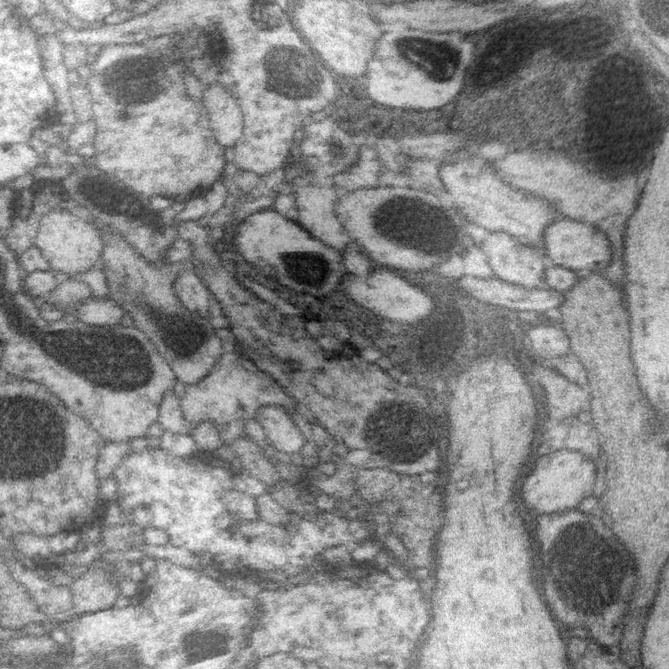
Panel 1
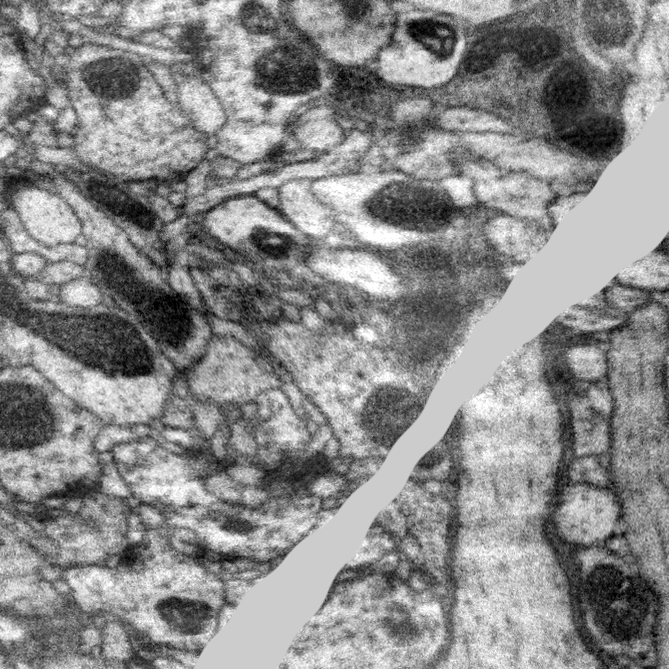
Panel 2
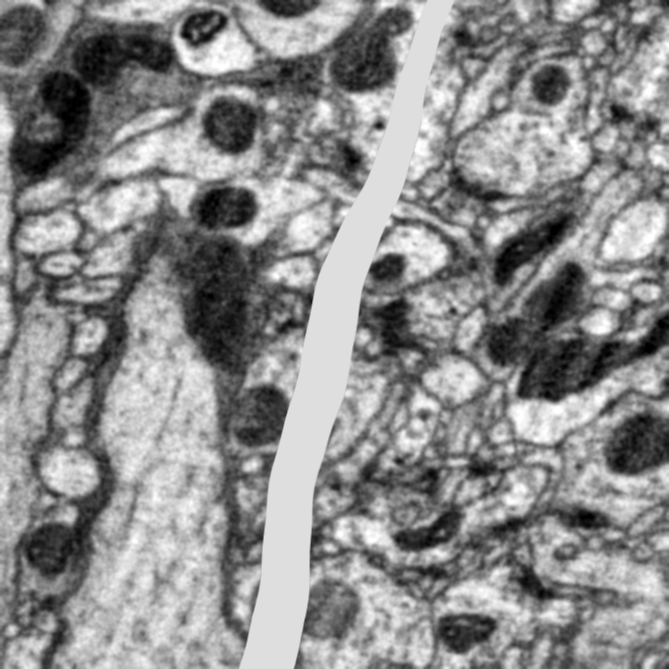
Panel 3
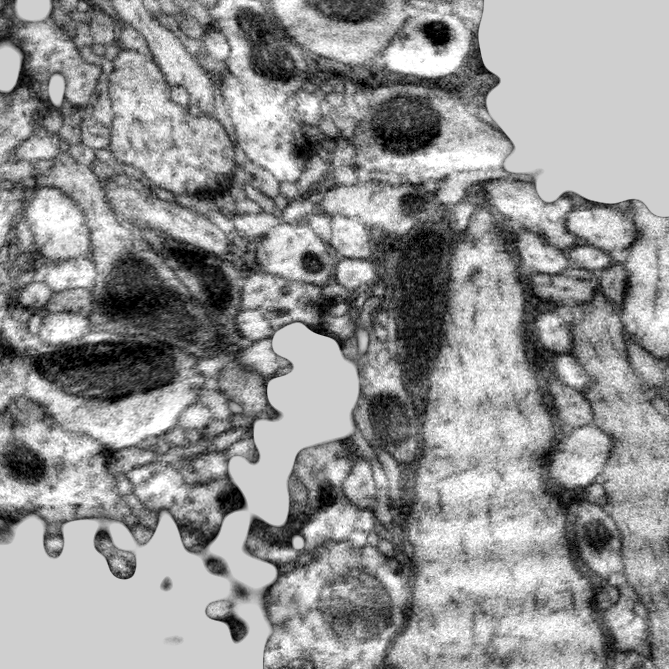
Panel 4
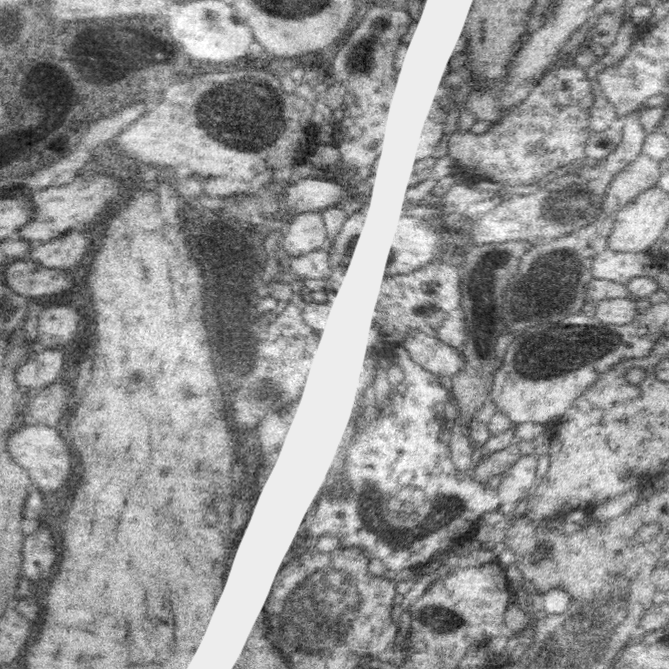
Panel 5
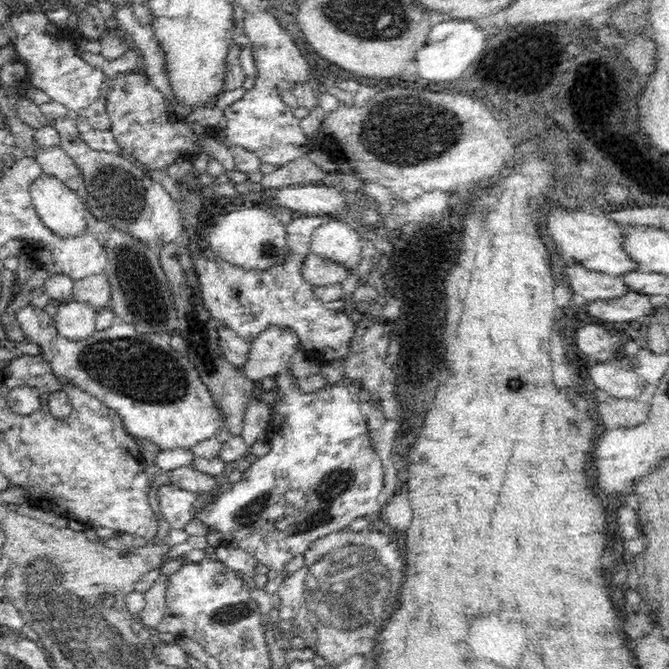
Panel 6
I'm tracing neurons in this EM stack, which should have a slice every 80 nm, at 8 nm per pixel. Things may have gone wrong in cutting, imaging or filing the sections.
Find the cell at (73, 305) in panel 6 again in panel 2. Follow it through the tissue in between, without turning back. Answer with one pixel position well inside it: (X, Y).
(80, 292)

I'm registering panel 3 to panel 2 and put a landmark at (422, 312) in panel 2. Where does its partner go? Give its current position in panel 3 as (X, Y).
(221, 315)

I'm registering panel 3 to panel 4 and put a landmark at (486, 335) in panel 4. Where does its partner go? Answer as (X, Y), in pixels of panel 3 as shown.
(154, 336)

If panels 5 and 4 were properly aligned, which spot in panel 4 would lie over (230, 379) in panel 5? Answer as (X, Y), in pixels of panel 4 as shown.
(416, 406)

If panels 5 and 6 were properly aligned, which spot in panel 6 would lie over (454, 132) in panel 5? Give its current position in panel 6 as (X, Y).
(217, 123)

